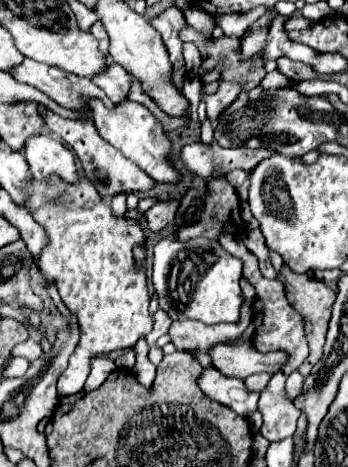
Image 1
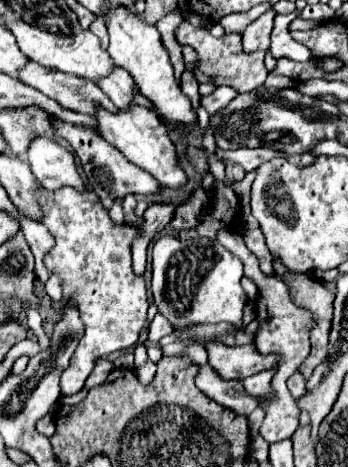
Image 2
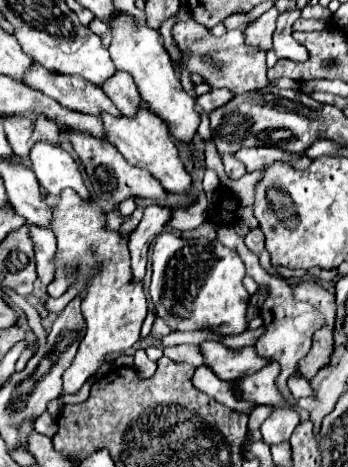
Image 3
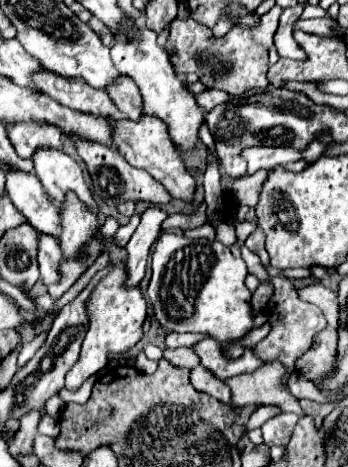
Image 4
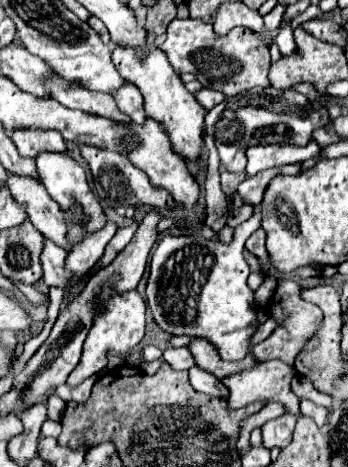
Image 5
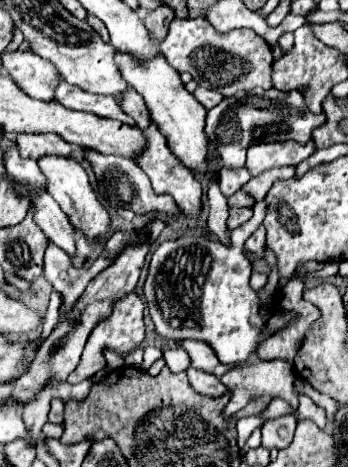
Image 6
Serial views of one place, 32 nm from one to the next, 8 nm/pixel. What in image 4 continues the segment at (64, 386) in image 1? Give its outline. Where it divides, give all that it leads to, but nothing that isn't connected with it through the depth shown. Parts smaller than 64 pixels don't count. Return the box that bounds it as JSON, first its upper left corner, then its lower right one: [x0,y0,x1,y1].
[58,196,146,390]

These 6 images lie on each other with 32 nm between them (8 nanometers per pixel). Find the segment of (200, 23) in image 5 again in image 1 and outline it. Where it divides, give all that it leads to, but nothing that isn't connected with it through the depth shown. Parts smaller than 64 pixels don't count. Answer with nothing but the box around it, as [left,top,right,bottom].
[180,26,266,92]

